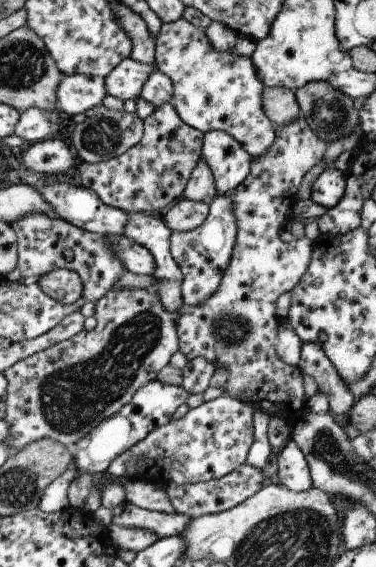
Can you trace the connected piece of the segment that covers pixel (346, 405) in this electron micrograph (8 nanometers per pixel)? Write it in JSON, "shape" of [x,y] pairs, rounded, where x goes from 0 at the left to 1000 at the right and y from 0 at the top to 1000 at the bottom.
{"shape":[[[811,603],[803,607],[790,647],[801,660],[832,665],[843,686],[859,691],[872,704],[872,725],[910,743],[915,762],[926,771],[936,776],[955,767],[957,760],[920,743],[926,725],[944,711],[939,698],[843,605]]]}

